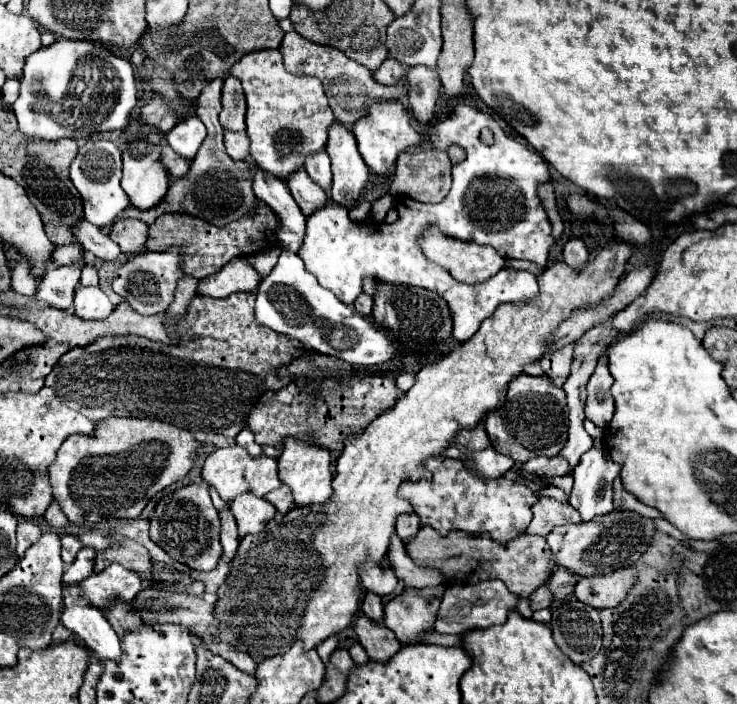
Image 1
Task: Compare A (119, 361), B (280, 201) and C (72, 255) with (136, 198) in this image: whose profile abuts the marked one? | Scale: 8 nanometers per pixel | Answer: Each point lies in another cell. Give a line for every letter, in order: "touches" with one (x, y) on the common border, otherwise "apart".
A: apart
B: apart
C: apart

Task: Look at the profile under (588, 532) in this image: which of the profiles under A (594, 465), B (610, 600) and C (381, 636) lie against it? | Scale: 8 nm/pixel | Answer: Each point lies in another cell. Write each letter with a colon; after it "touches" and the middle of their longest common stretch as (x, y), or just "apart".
A: touches (596, 516)
B: touches (607, 573)
C: apart

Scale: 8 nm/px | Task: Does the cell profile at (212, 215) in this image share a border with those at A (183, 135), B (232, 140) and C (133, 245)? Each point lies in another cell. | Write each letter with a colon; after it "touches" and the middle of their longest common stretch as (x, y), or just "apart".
A: touches (206, 132)
B: touches (226, 150)
C: touches (133, 218)

